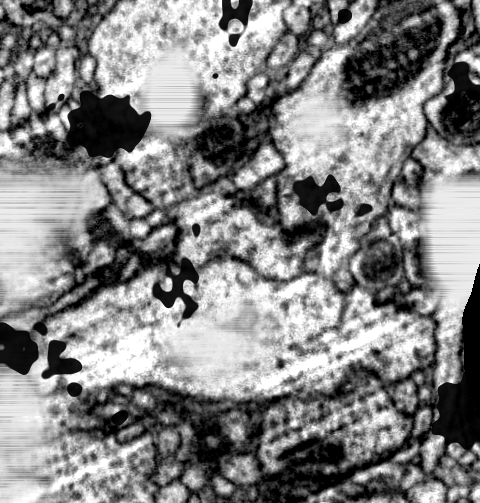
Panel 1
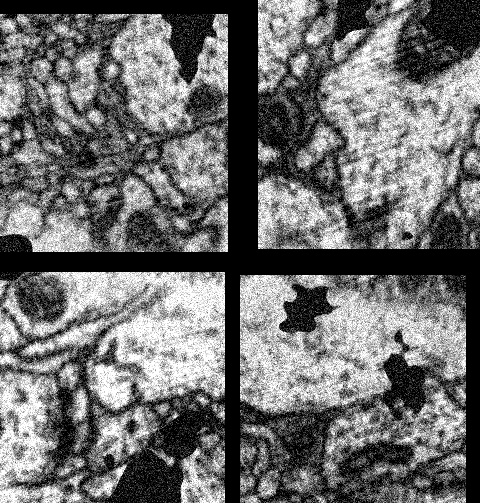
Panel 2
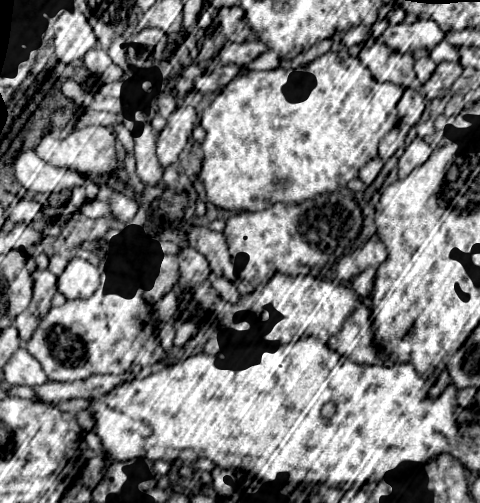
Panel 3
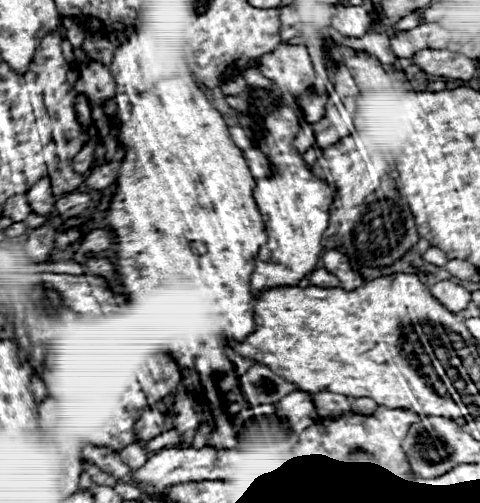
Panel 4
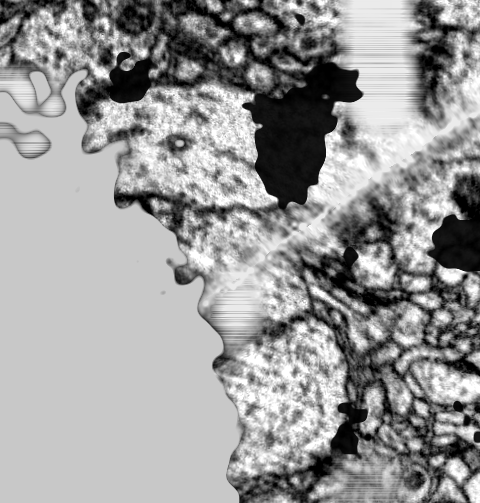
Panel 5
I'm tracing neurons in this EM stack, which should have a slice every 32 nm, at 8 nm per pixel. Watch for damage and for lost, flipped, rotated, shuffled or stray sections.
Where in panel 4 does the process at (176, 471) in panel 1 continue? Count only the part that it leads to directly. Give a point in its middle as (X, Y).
(37, 195)

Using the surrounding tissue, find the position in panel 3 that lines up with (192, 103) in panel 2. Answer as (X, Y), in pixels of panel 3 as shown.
(268, 181)

